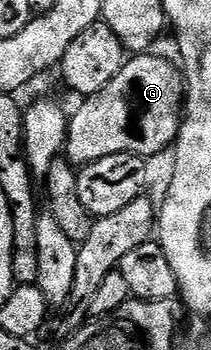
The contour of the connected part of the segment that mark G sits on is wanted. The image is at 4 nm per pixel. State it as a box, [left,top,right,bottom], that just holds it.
[64,54,186,166]

